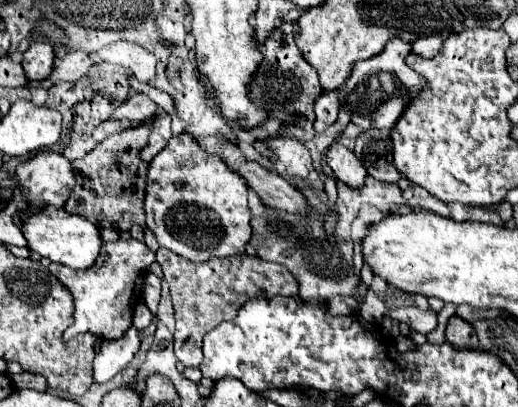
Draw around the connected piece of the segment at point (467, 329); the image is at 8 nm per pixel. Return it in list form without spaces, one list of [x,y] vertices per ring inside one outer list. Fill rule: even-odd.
[[[453,315],[449,319],[445,339],[455,349],[479,349],[477,337],[473,335],[473,327],[469,323],[465,323],[463,319],[459,319],[457,315]]]

